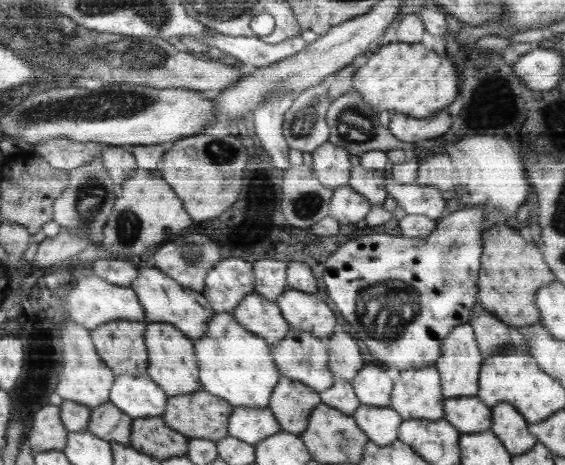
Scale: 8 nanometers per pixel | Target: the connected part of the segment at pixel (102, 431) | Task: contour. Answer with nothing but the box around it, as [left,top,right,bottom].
[88,401,133,446]

